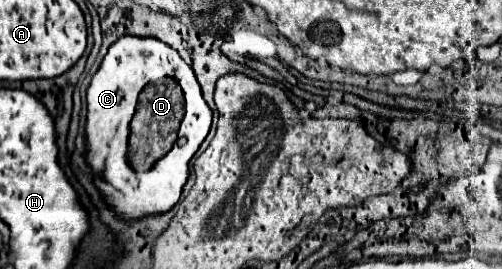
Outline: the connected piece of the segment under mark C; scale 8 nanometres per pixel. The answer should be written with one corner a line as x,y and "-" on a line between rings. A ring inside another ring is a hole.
131,37
117,39
97,73
91,77
87,87
87,121
85,121
85,161
93,173
93,183
99,189
107,207
125,223
133,223
151,215
161,215
173,209
181,197
181,191
189,179
189,161
201,147
203,139
211,129
213,111
201,95
201,87
193,69
181,59
181,55
153,37
-
157,77
173,77
181,81
185,89
187,111
181,121
179,137
185,137
185,145
173,145
173,149
153,165
153,169
129,169
125,161
129,141
129,117
137,105
137,93

